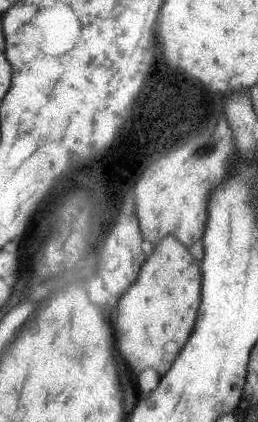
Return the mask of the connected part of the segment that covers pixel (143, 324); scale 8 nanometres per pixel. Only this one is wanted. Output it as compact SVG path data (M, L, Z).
M164 236L146 252L137 278L117 299L115 339L127 363L141 371L151 367L161 377L193 330L201 300L202 278L199 261L174 236Z

